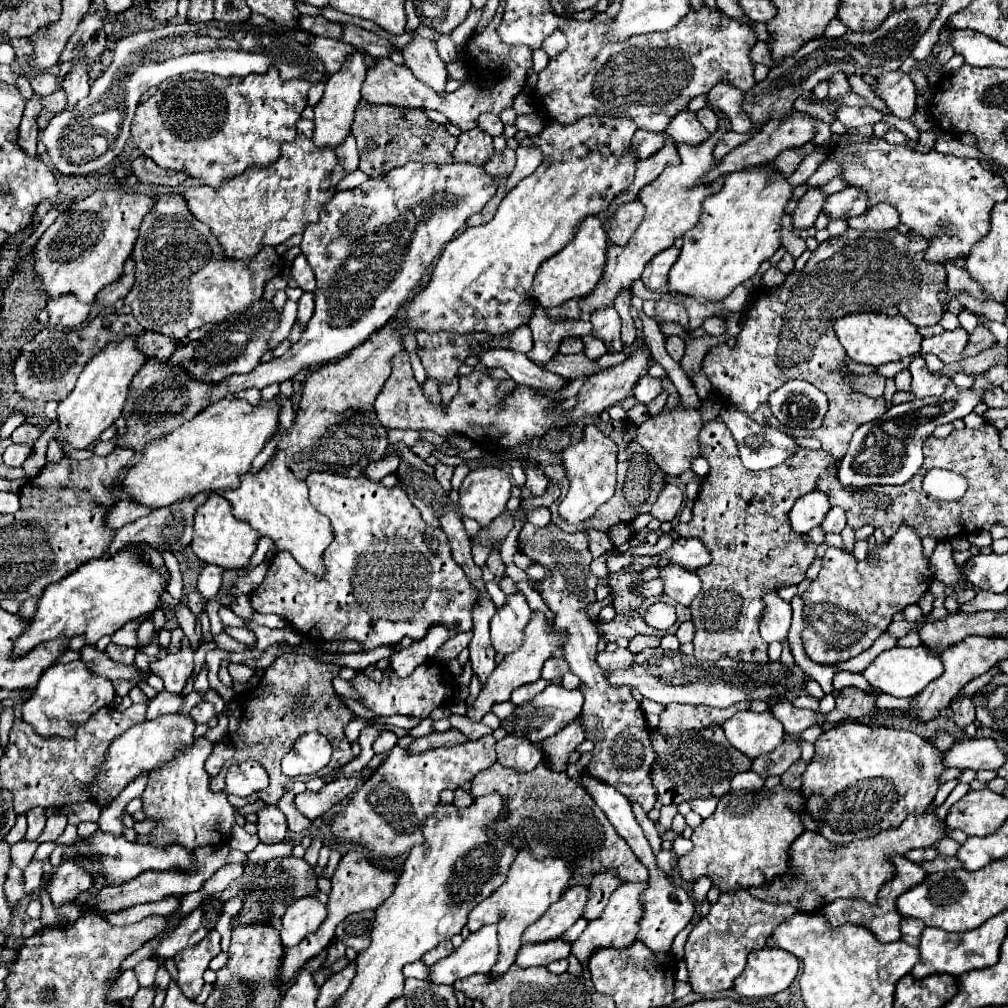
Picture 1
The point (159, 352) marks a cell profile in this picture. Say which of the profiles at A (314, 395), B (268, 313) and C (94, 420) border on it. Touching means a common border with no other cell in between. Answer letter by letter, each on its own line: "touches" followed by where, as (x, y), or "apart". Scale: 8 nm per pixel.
A: apart
B: touches (172, 352)
C: touches (141, 350)

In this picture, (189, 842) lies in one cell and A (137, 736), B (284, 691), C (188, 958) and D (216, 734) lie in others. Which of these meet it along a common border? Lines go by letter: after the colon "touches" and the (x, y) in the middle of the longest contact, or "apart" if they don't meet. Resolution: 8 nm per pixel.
A: touches (173, 756)
B: touches (230, 803)
C: apart
D: touches (209, 739)

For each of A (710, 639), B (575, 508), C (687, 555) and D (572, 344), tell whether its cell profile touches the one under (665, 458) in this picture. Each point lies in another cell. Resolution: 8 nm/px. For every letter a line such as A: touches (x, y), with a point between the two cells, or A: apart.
A: touches (698, 439)
B: apart
C: apart
D: apart

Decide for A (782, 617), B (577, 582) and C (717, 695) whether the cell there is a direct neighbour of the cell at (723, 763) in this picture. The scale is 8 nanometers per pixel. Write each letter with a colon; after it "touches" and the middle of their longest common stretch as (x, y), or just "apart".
A: apart
B: touches (653, 765)
C: apart

